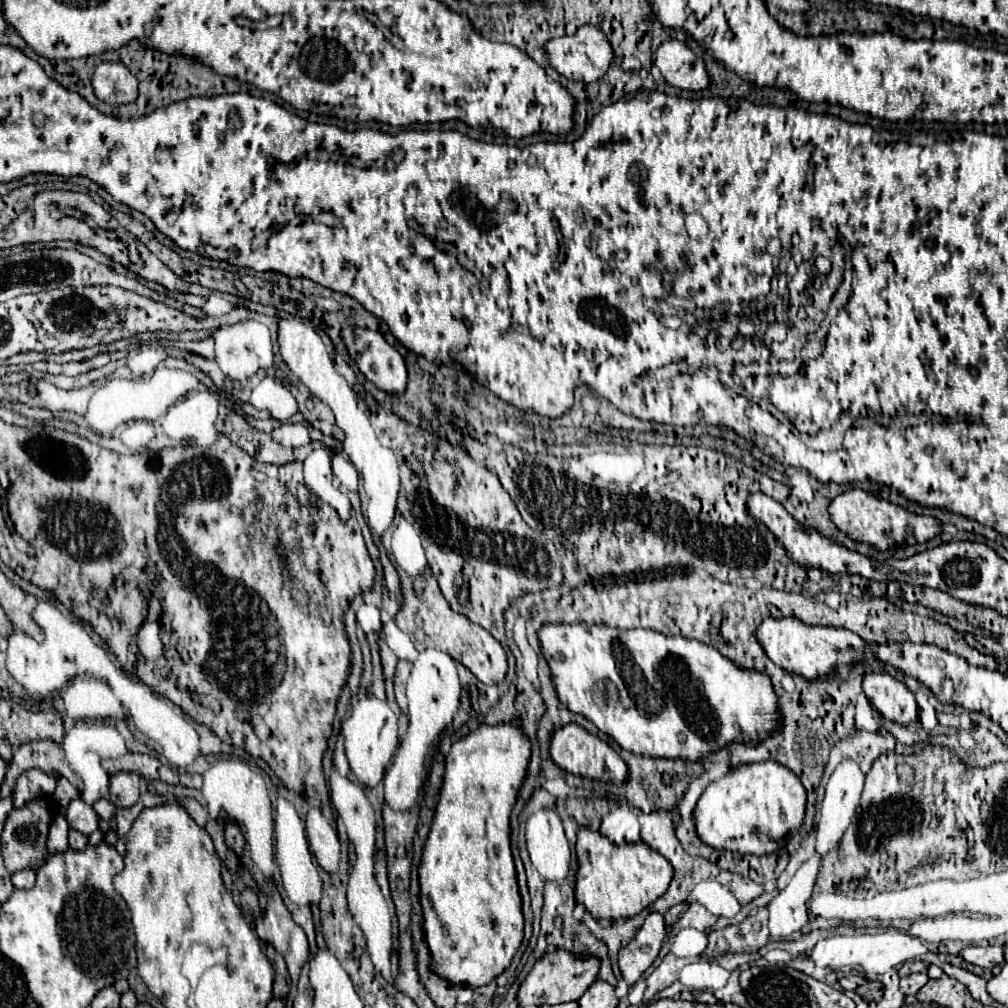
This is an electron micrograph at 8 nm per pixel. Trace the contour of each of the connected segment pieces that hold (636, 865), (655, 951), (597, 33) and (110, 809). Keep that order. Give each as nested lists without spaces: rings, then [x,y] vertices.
[[[587,827],[577,835],[577,859],[579,875],[575,883],[575,899],[577,903],[583,903],[595,919],[619,919],[641,913],[667,891],[673,877],[671,863],[649,845],[643,845],[643,841],[615,845],[609,837]]]
[[[649,913],[639,933],[633,937],[629,945],[619,951],[619,967],[627,985],[635,985],[635,981],[643,975],[643,971],[657,959],[663,943],[665,943],[665,919],[661,913]]]
[[[587,25],[587,27],[579,27],[575,35],[565,35],[565,37],[557,37],[557,39],[551,39],[545,43],[545,53],[547,53],[547,59],[551,63],[551,67],[571,79],[571,81],[583,81],[583,83],[593,83],[597,79],[601,79],[611,61],[613,61],[613,49],[611,49],[611,43],[607,41],[607,37],[603,35],[601,29],[593,27],[593,25]]]
[[[99,799],[99,801],[95,801],[95,803],[93,803],[93,809],[95,809],[95,813],[97,813],[101,819],[105,819],[105,821],[109,821],[109,819],[113,817],[113,813],[115,813],[115,805],[111,805],[109,799]]]

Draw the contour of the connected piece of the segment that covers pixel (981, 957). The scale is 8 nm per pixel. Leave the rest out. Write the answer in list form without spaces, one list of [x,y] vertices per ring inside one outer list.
[[[993,945],[993,947],[965,947],[961,951],[961,957],[967,963],[979,965],[983,969],[993,969],[995,965],[1003,965],[1005,963],[1003,947],[999,947],[999,945]]]

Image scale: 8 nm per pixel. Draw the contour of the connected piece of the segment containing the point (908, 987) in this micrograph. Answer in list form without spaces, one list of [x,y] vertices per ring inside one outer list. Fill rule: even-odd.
[[[915,973],[915,975],[909,975],[909,977],[901,979],[901,991],[903,991],[905,995],[915,995],[927,981],[929,981],[927,973]]]

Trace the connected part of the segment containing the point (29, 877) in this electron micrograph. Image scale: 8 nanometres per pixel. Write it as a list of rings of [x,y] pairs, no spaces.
[[[23,869],[23,873],[13,875],[13,885],[17,889],[31,889],[35,885],[35,869]]]

